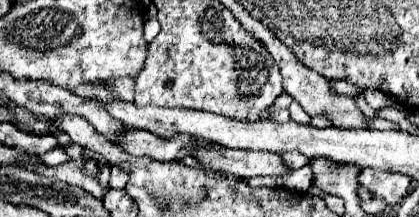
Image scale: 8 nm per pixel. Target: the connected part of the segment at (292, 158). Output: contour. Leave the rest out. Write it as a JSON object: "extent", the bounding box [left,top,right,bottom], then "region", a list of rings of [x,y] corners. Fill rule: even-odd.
{"extent":[284,151,309,170],"region":[[[293,151],[284,155],[284,162],[293,170],[297,170],[304,165],[307,165],[309,160],[308,158],[304,157],[304,155],[302,155],[300,152]]]}

